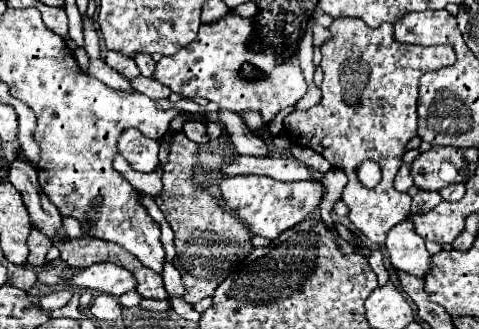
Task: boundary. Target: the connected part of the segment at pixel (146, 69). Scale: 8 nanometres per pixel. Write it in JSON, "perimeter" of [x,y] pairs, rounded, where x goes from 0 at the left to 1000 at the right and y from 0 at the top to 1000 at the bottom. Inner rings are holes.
{"perimeter":[[[286,164],[282,195],[290,201],[290,213],[294,213],[294,225],[299,225],[299,231],[319,237],[319,207],[324,207],[324,188],[315,182],[315,170],[307,170],[307,164]]]}

